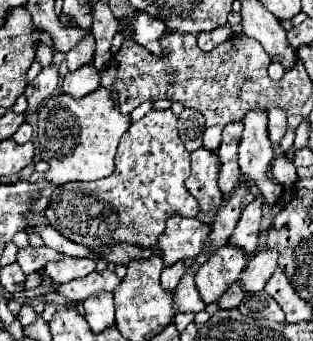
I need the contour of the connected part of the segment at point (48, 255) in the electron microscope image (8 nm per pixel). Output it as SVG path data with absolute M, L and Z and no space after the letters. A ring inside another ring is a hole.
M27 246L17 254L17 264L23 268L23 272L39 272L47 266L47 262L53 262L53 260L61 260L61 254L47 246L41 246L41 248Z

